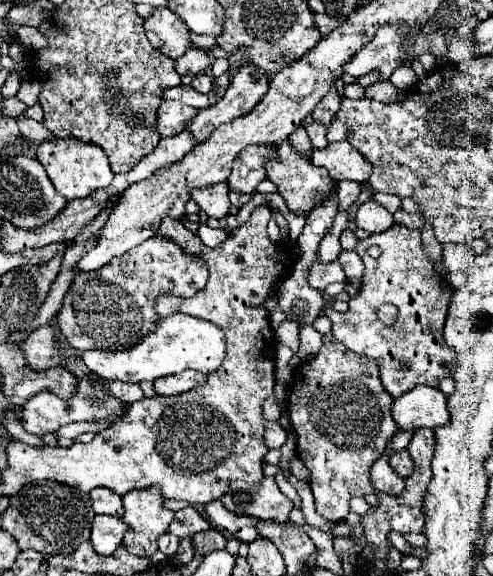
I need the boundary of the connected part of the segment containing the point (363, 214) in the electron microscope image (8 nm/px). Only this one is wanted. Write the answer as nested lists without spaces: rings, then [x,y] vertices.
[[[372,200],[364,202],[356,212],[356,226],[370,234],[380,234],[388,230],[392,224],[394,224],[392,214]]]

